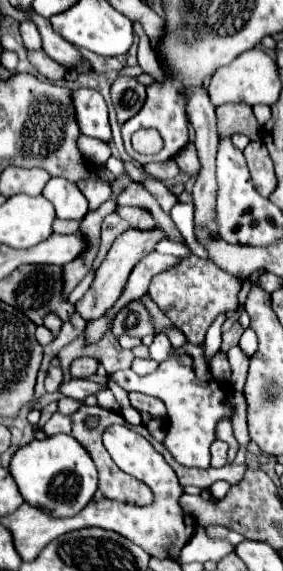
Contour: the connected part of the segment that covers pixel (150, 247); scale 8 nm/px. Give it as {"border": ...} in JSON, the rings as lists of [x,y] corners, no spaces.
{"border":[[[156,226],[156,228],[150,228],[150,230],[132,228],[132,230],[124,232],[124,234],[120,234],[120,236],[114,240],[114,244],[112,244],[110,252],[106,254],[104,262],[100,264],[100,268],[96,270],[94,284],[92,284],[90,290],[82,296],[82,300],[78,300],[78,304],[76,304],[78,314],[80,314],[86,322],[96,320],[96,318],[102,318],[102,316],[114,306],[114,302],[120,298],[120,294],[122,294],[122,290],[124,290],[124,284],[126,284],[126,280],[128,280],[128,276],[130,276],[134,264],[138,264],[144,256],[148,256],[150,252],[154,252],[154,246],[156,246],[160,240],[164,240],[164,238],[166,238],[166,232],[162,232],[162,228],[158,228],[158,226]]]}

